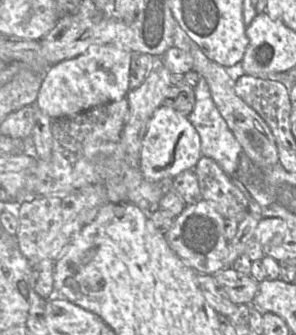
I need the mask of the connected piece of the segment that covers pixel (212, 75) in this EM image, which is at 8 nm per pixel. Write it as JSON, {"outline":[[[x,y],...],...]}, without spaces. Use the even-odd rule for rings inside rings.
{"outline":[[[180,26],[176,27],[173,40],[174,47],[191,55],[193,59],[193,70],[196,71],[208,84],[212,99],[218,111],[254,166],[263,171],[280,163],[276,140],[270,127],[262,117],[235,92],[236,78],[237,76],[242,75],[239,68],[225,67],[210,60],[188,34],[180,28]]]}

